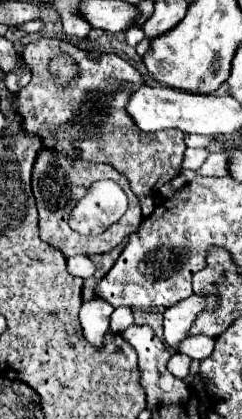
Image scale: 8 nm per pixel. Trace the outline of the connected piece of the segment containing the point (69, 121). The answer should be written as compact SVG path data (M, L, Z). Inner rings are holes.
M38 37L34 41L30 41L28 45L24 45L22 51L24 61L30 65L32 69L32 81L18 91L16 97L16 109L20 111L22 119L24 119L24 129L28 133L34 133L42 139L42 145L62 157L80 157L92 163L108 163L112 165L116 171L120 171L122 175L128 177L132 191L138 197L144 195L158 195L158 189L172 181L180 169L182 169L182 153L186 149L184 145L184 133L182 131L156 131L156 133L146 133L146 131L138 131L138 127L134 127L134 121L130 119L130 115L126 115L126 99L130 99L130 91L138 91L138 87L144 87L144 77L142 73L124 57L116 55L116 53L96 53L90 49L80 49L76 45L72 45L70 41L62 41L62 39L54 39L54 37ZM56 53L68 53L70 57L74 57L80 63L80 81L74 83L72 87L68 87L66 91L58 91L54 85L52 75L48 73L48 63Z

